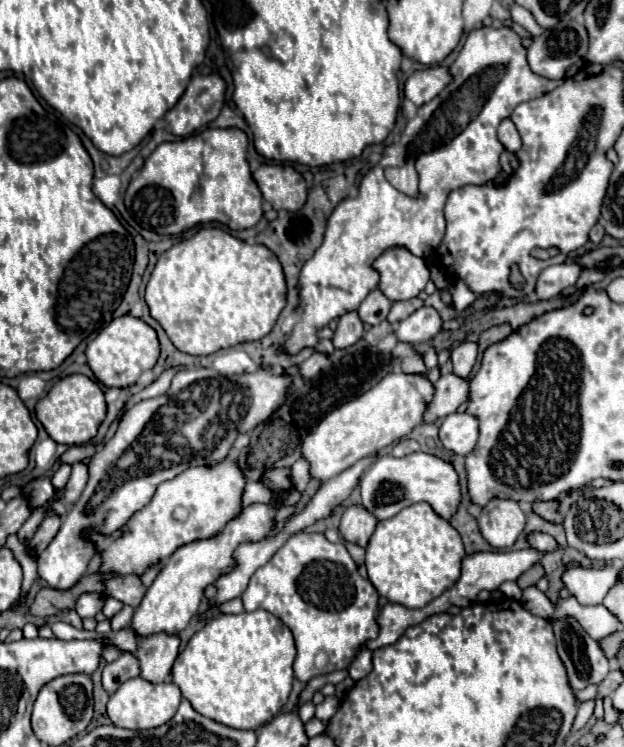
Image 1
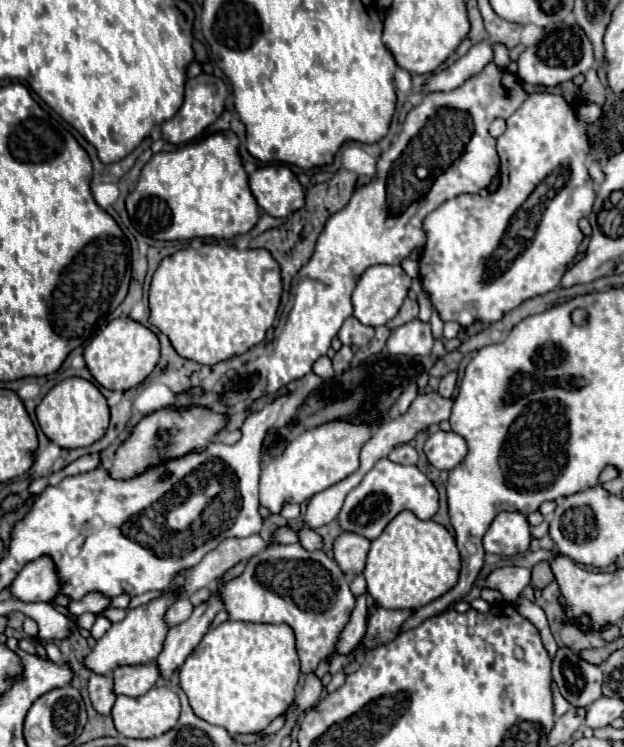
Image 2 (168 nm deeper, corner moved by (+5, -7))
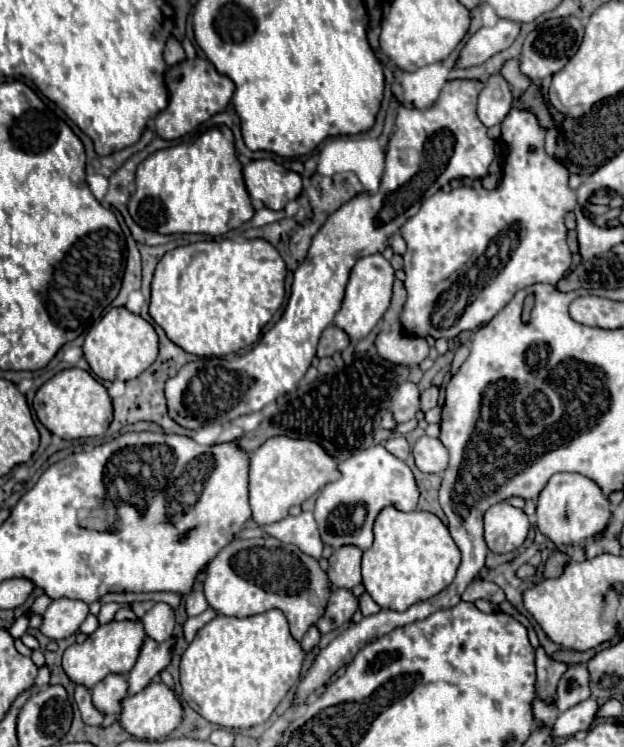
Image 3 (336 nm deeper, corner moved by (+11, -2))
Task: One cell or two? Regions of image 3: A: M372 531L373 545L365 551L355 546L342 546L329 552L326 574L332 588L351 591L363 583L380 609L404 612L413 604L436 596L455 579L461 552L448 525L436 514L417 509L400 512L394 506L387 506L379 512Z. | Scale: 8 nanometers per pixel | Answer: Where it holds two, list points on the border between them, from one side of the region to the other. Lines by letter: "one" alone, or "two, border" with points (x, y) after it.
A: two, border (363, 551), (360, 563), (362, 582)

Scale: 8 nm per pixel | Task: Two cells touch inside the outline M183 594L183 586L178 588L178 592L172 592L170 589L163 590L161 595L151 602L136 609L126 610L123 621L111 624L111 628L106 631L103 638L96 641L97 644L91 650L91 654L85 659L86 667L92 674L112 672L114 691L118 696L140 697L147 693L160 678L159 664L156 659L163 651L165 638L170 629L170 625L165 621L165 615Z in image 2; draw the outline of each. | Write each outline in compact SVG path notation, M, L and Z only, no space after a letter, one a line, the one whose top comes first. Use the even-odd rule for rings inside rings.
M183 586L178 588L178 592L172 592L170 589L163 590L161 595L151 602L136 607L136 609L126 610L126 617L123 621L111 624L111 628L106 631L103 638L96 641L97 644L91 650L91 654L85 659L86 667L92 674L106 674L113 672L118 666L156 661L163 651L165 638L170 629L170 625L165 621L165 615L183 594Z
M150 661L115 667L112 674L114 691L118 696L140 697L155 686L160 678L160 669L157 661Z

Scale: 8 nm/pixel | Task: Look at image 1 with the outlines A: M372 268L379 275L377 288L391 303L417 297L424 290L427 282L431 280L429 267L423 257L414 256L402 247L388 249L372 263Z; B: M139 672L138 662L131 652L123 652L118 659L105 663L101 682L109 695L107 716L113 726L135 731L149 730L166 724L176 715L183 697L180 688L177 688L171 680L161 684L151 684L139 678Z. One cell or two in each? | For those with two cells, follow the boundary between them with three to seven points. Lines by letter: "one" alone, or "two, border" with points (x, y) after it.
A: one
B: two, border (138, 677), (130, 677), (109, 695)

